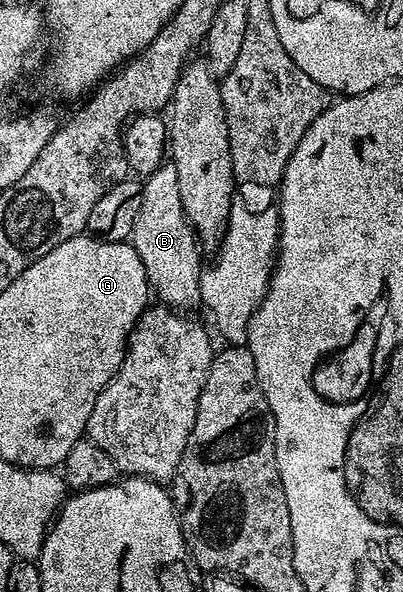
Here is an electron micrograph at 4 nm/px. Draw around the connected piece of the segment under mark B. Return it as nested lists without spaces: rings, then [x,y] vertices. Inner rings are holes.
[[[164,161],[163,164],[142,180],[143,196],[141,209],[137,213],[137,221],[133,221],[130,244],[134,247],[137,257],[141,257],[141,265],[145,265],[145,277],[150,290],[160,304],[166,305],[180,313],[190,312],[190,307],[199,307],[201,303],[201,281],[205,263],[199,260],[201,244],[195,237],[191,222],[187,220],[185,205],[181,203],[181,188],[177,183],[177,169],[174,162]]]

